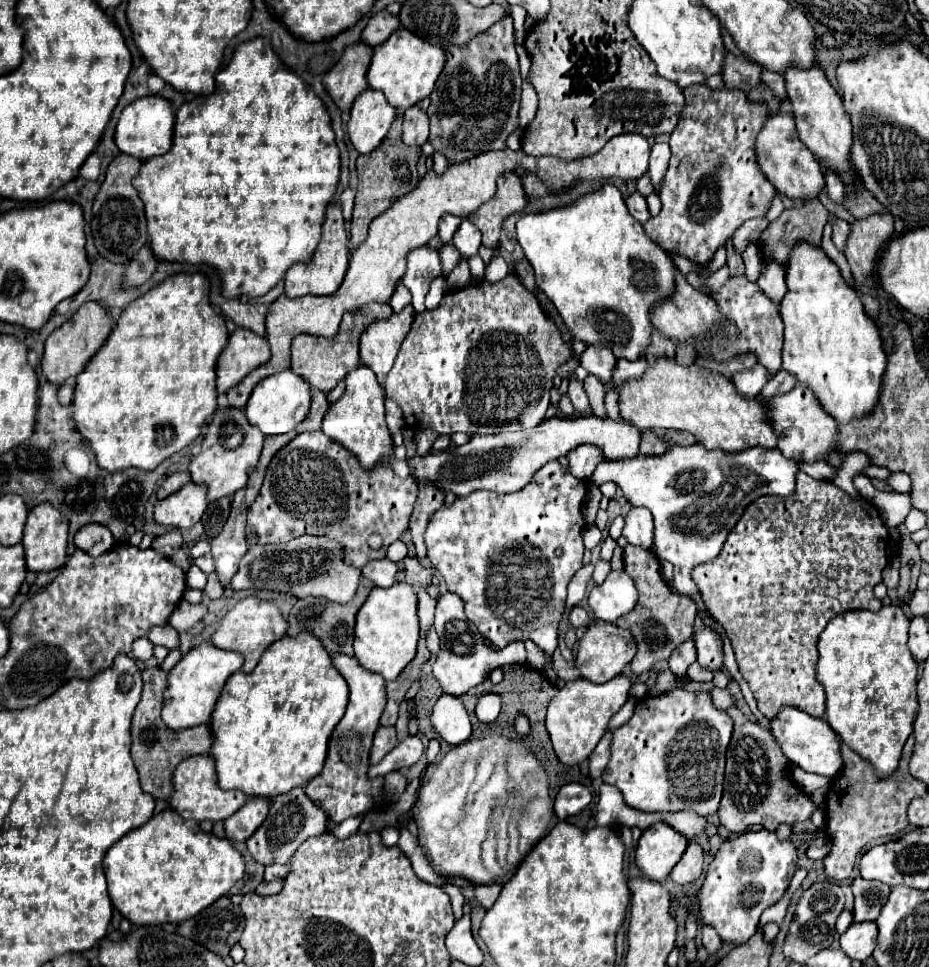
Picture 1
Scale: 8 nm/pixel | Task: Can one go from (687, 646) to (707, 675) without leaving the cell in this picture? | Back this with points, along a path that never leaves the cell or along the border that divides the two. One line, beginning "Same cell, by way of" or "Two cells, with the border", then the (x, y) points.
Two cells, with the border (686, 675), (689, 666), (691, 666), (691, 664), (694, 664), (697, 661)

